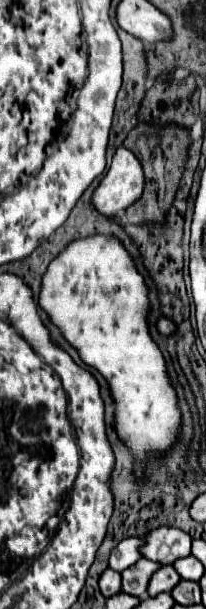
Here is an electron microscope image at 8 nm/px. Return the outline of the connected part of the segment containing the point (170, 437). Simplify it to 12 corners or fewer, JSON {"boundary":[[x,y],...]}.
{"boundary":[[115,236],[73,240],[39,306],[107,380],[145,484],[183,416],[149,288]]}

